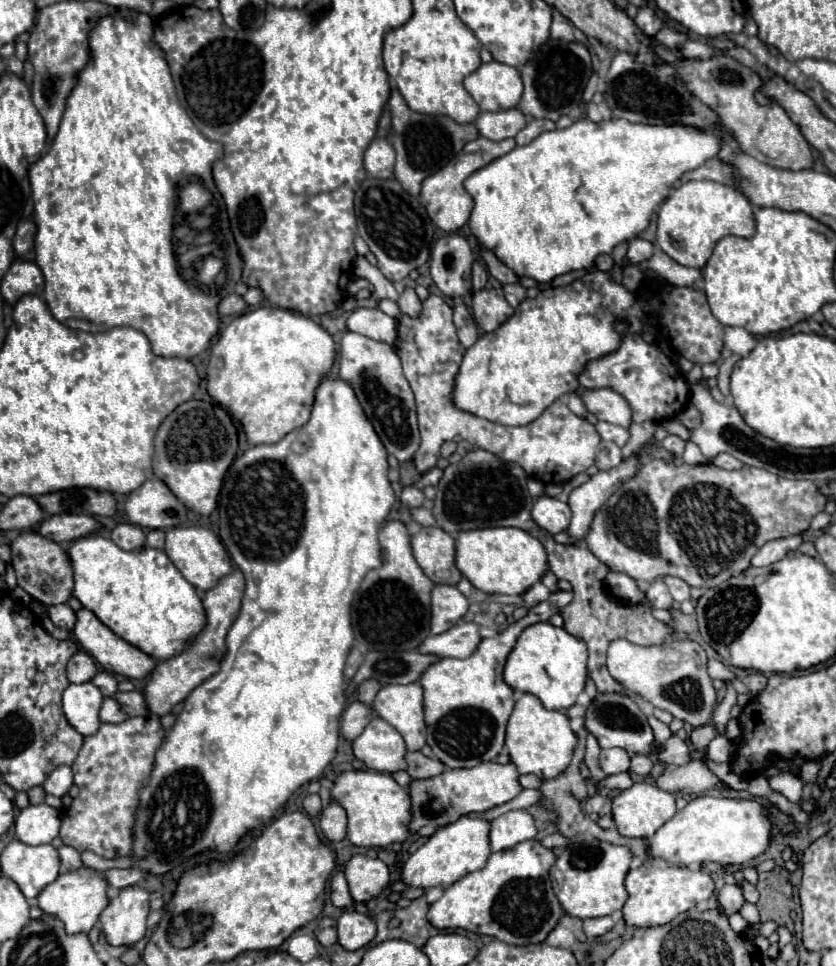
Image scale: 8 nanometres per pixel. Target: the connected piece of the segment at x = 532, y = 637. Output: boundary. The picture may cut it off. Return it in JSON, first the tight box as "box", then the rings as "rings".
{"box":[505,622,587,710],"rings":[[[549,622],[527,626],[505,662],[505,682],[519,692],[533,694],[547,710],[567,710],[575,704],[587,680],[587,648],[585,642],[571,636],[563,628]]]}

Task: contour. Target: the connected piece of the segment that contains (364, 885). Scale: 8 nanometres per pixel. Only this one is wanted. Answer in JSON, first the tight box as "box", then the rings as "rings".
{"box":[345,854,389,902],"rings":[[[357,854],[345,864],[345,878],[351,898],[355,902],[367,902],[379,896],[389,884],[389,868],[379,858],[373,860],[365,854]]]}

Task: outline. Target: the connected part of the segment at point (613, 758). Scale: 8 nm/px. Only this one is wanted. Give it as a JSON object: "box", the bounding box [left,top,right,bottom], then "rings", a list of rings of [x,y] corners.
{"box":[599,748,631,776],"rings":[[[607,748],[607,750],[601,750],[599,754],[599,766],[607,776],[627,772],[629,764],[631,764],[631,758],[623,748]]]}

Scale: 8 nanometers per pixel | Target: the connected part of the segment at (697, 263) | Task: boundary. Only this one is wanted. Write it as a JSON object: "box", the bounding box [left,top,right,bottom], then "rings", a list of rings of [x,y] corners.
{"box":[657,182,755,268],"rings":[[[685,182],[677,184],[659,208],[657,246],[675,262],[691,268],[703,268],[715,248],[725,236],[751,238],[755,234],[755,218],[751,202],[733,186],[719,182]]]}

